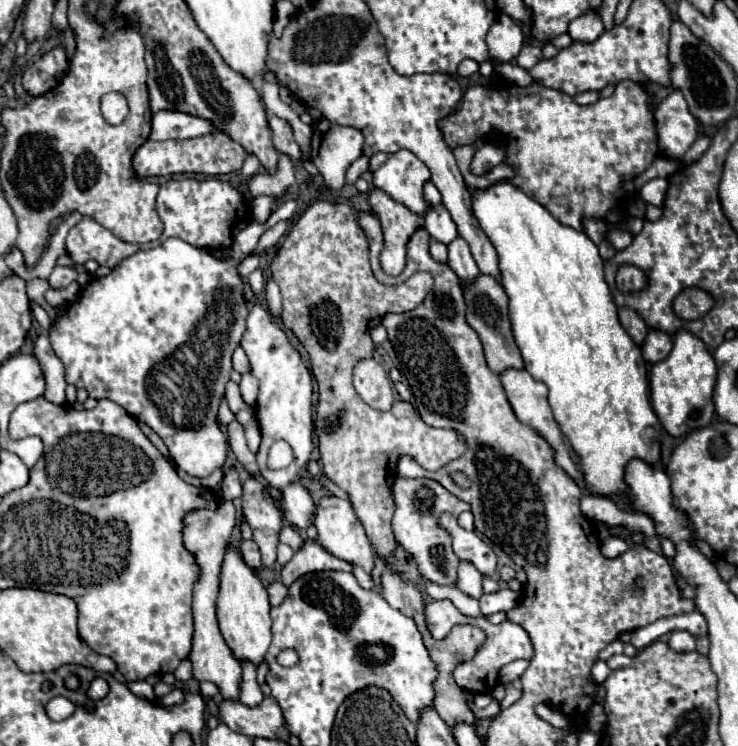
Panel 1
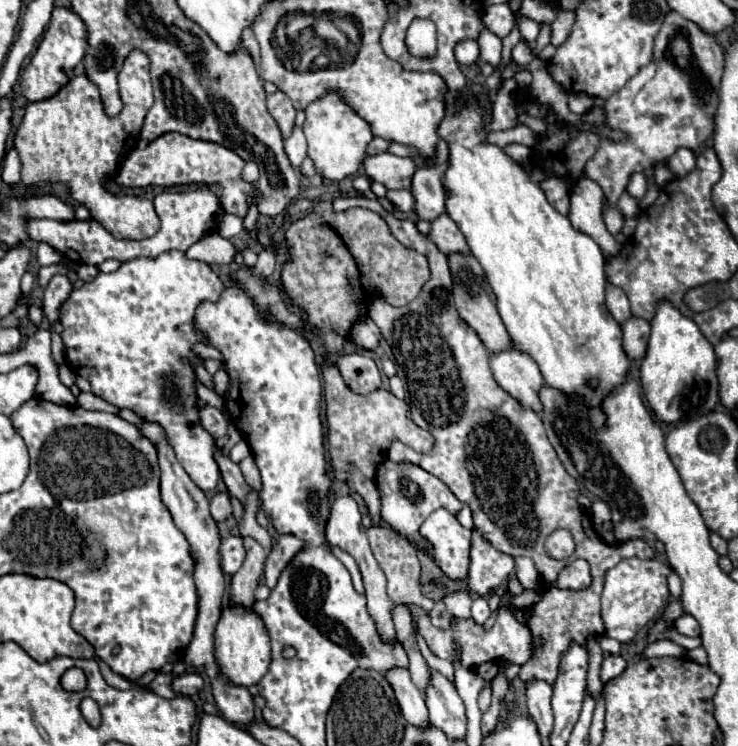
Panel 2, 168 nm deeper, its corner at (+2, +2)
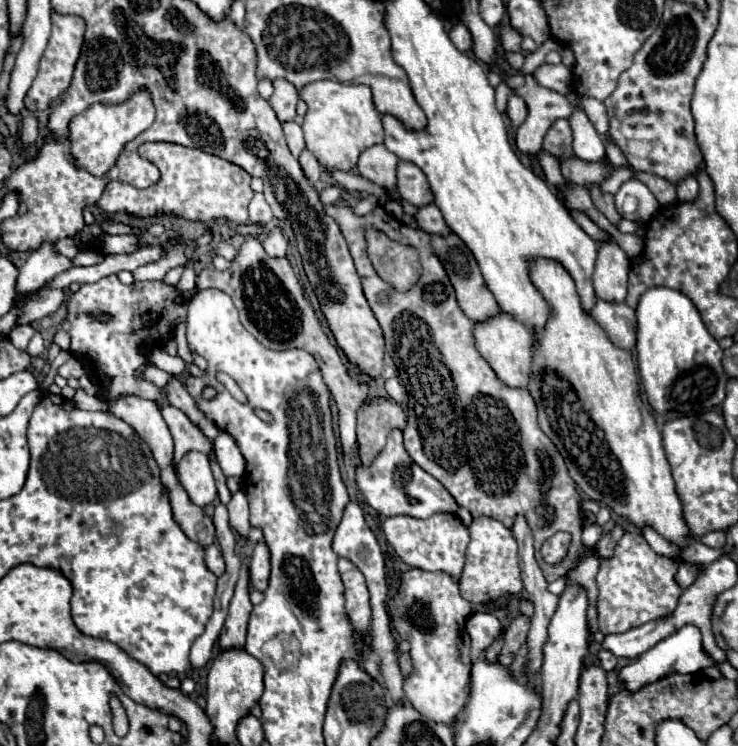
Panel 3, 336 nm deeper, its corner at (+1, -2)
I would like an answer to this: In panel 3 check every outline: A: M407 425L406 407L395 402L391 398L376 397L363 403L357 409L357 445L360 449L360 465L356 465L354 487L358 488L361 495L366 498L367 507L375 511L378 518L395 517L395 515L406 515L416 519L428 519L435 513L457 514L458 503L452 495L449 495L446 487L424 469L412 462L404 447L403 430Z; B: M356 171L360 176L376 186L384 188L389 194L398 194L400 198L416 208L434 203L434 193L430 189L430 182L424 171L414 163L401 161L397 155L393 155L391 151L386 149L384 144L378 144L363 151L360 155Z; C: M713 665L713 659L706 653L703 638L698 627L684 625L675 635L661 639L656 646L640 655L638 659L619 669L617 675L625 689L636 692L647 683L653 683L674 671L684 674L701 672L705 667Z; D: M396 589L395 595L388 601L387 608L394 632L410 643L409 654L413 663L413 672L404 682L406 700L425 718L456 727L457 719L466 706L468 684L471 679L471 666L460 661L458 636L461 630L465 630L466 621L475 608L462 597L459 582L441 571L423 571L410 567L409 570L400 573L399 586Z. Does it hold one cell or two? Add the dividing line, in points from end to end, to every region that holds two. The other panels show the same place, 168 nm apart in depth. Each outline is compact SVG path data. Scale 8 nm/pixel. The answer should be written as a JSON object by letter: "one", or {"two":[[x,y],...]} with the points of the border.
{"A":{"two":[[402,430],[393,429],[387,435],[384,445],[373,460],[367,466],[360,465]]},"B":{"two":[[401,161],[396,170],[396,192]]},"C":"one","D":"one"}

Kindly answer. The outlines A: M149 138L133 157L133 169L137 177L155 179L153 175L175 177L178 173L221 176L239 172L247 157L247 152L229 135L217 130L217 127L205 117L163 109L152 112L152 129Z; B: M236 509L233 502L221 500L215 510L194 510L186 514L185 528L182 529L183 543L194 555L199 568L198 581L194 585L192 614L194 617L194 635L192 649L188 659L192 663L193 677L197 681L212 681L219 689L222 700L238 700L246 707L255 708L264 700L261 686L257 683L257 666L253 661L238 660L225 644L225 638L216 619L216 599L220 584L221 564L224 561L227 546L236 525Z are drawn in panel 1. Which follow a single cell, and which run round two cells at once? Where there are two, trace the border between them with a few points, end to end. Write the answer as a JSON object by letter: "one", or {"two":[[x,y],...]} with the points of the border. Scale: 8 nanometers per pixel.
{"A":{"two":[[218,131],[208,132],[191,138],[150,139]]},"B":{"two":[[238,660],[237,662],[241,670],[238,699]]}}

